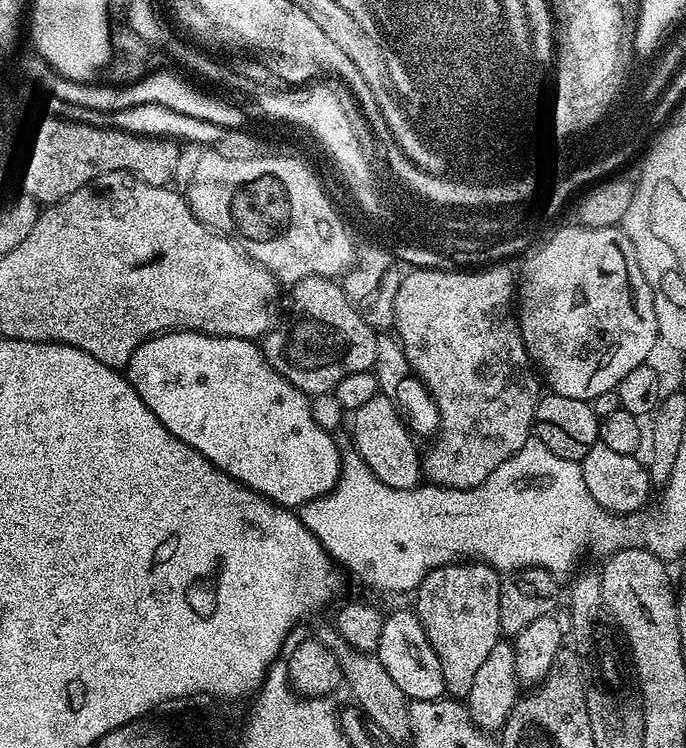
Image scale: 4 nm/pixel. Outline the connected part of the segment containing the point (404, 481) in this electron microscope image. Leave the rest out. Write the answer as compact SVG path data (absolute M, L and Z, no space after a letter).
M378 394L353 411L352 436L355 451L382 482L396 489L415 488L422 480L422 456L408 432L393 400L389 395Z

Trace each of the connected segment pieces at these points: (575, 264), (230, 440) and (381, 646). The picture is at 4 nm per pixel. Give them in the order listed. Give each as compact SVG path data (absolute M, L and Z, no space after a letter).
M575 226L576 228L560 228L528 261L524 264L524 276L518 280L518 319L520 321L520 333L524 339L524 345L528 355L535 367L542 373L553 393L562 398L578 398L579 400L592 401L598 398L598 394L606 394L615 390L634 370L634 366L645 363L649 359L648 355L656 348L656 342L661 339L659 326L656 321L655 298L653 289L648 285L648 279L644 277L642 266L638 262L638 254L634 248L634 242L630 240L620 226L615 228L585 228Z
M173 330L161 332L159 336L152 336L138 350L134 352L134 358L130 360L126 369L128 381L136 387L138 394L152 410L164 426L182 442L200 454L207 460L221 468L227 476L247 485L255 492L260 492L268 500L280 504L284 508L299 510L308 503L320 499L328 492L334 492L341 473L342 449L336 445L336 436L328 432L315 421L312 413L312 400L308 393L298 390L287 378L274 368L264 357L261 345L251 340L234 338L233 336L211 336L205 332L189 332L187 330Z
M415 611L388 612L382 626L382 638L378 638L375 659L382 662L390 677L413 700L438 700L445 695L442 663L423 628L423 622Z

